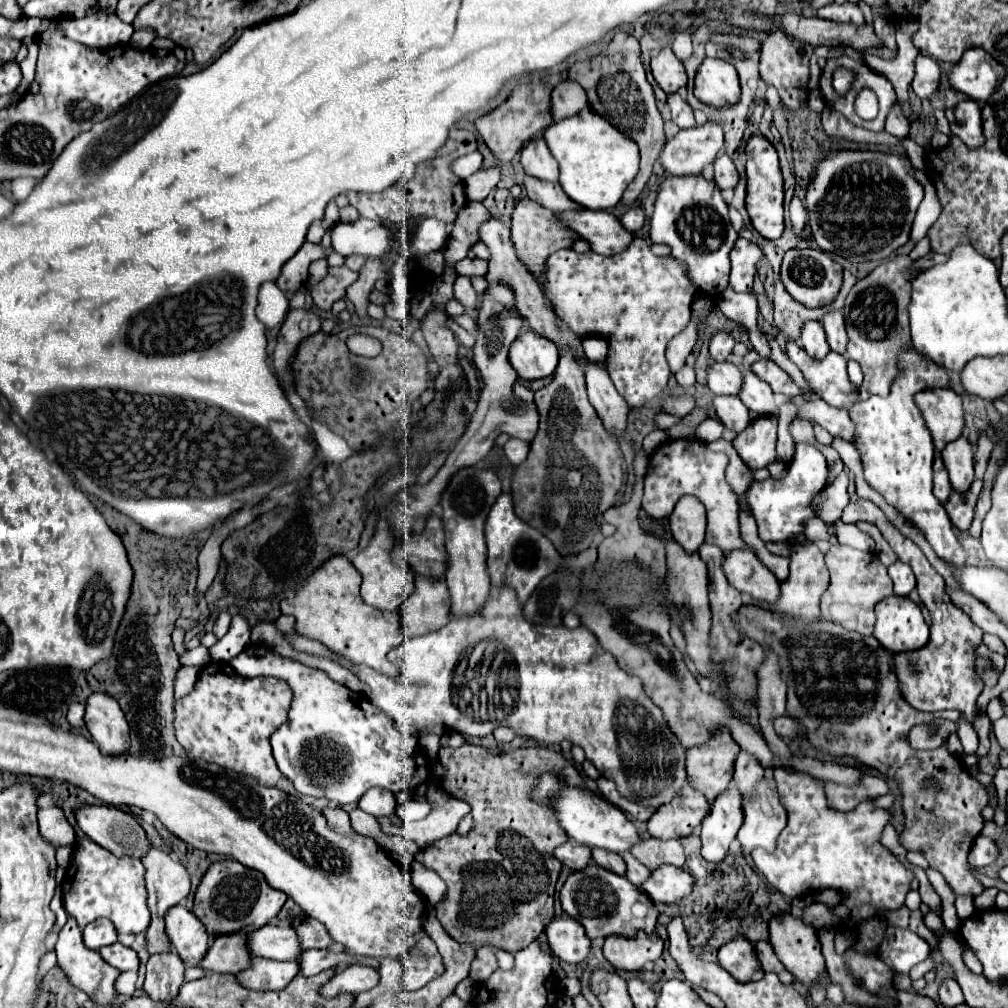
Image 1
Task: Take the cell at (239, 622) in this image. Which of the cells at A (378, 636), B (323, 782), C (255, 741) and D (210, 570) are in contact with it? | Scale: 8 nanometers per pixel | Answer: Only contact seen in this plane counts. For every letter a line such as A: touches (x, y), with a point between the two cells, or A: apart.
A: apart
B: touches (240, 652)
C: touches (219, 661)
D: apart

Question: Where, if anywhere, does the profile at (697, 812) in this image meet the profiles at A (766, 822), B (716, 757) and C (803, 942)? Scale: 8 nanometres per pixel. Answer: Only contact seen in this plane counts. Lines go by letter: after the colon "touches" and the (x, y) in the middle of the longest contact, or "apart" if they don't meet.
A: apart
B: touches (701, 794)
C: apart

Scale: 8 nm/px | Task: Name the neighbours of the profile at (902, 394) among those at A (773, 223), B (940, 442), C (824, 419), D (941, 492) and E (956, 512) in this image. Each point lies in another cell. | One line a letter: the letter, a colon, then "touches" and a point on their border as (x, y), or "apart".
A: apart
B: touches (923, 416)
C: touches (854, 425)
D: touches (932, 481)
E: touches (947, 515)

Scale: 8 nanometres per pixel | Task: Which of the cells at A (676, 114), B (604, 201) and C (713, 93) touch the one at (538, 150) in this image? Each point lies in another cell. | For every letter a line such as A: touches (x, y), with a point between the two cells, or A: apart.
A: apart
B: touches (552, 155)
C: apart

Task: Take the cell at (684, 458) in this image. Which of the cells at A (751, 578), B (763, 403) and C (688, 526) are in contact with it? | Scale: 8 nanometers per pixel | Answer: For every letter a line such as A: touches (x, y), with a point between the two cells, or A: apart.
A: touches (735, 549)
B: apart
C: touches (703, 506)

